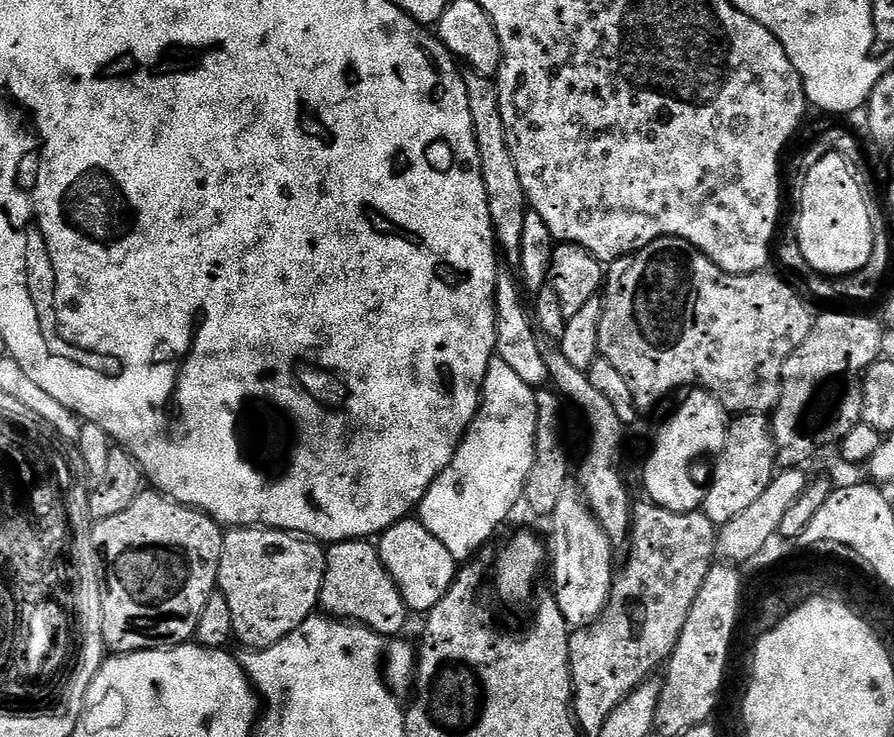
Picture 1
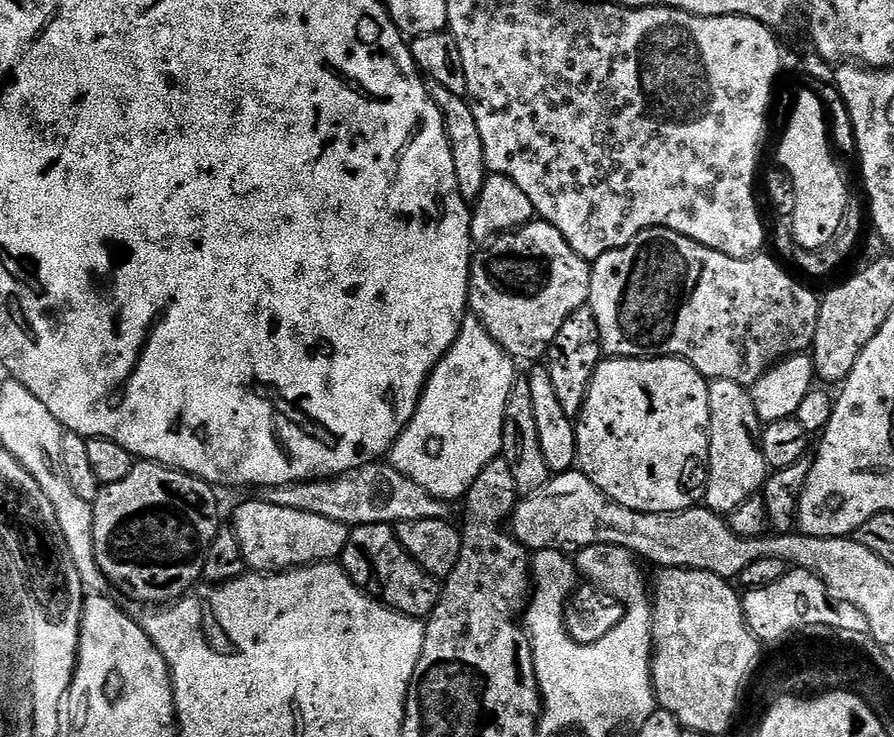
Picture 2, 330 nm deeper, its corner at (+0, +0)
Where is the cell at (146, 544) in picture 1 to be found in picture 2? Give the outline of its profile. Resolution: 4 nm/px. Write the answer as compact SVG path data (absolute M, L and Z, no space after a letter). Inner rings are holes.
M154 460L133 463L122 482L105 484L92 503L94 554L109 585L148 606L167 606L201 583L206 550L220 533L217 489Z

